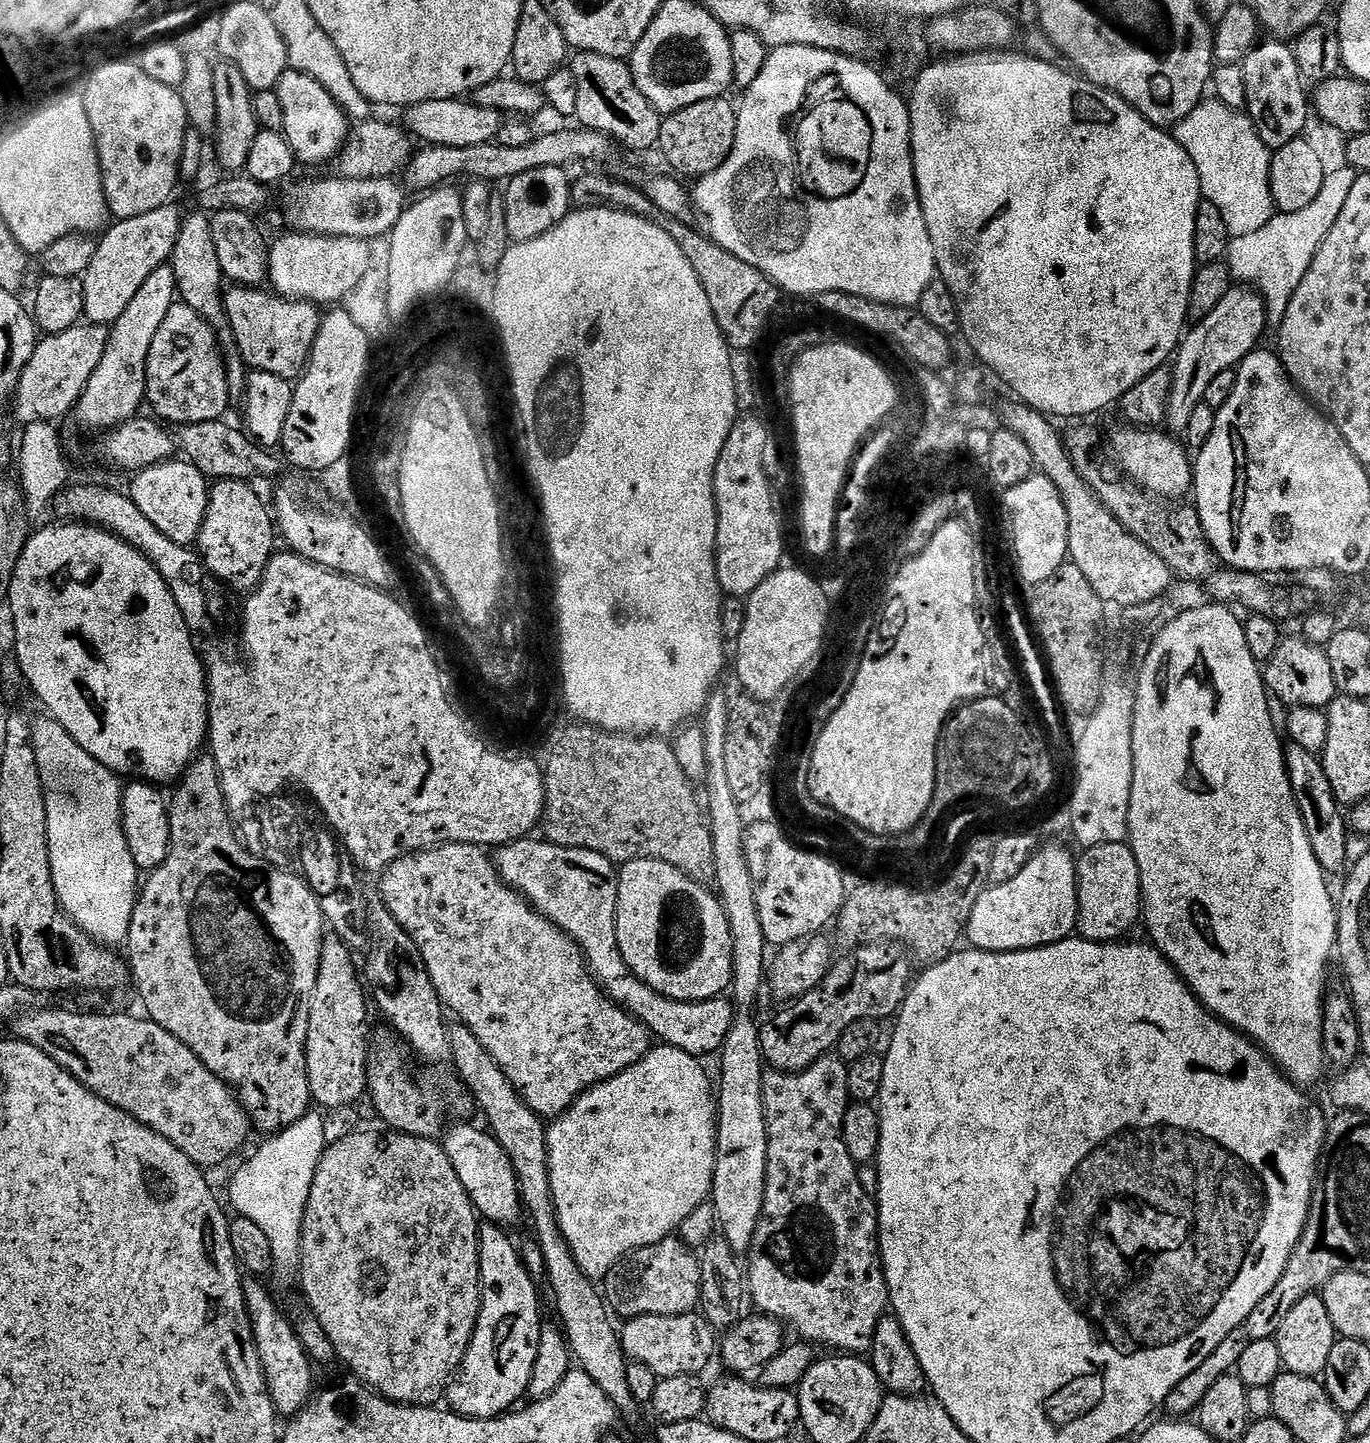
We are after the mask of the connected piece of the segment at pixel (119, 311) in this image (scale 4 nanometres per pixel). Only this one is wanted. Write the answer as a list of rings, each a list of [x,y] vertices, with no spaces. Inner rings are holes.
[[[175,203],[167,204],[150,214],[113,223],[103,233],[104,241],[95,247],[96,253],[82,280],[87,323],[101,326],[115,324],[122,314],[126,314],[126,308],[134,302],[138,290],[146,286],[146,278],[171,261],[185,221],[176,207]]]

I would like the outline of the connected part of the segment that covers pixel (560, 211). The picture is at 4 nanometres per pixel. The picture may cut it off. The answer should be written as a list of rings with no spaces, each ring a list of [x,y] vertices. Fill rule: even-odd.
[[[539,167],[516,176],[507,185],[506,234],[513,243],[532,241],[552,228],[556,228],[572,210],[573,183],[565,167]]]

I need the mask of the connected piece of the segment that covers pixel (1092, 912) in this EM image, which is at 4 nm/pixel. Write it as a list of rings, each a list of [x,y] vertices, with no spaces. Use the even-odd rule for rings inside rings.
[[[1127,843],[1098,845],[1083,855],[1076,866],[1079,935],[1098,944],[1119,941],[1142,916],[1138,862]]]

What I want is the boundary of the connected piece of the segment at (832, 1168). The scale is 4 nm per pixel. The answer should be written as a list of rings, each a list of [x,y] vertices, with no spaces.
[[[829,1054],[813,1064],[807,1072],[785,1074],[775,1070],[764,1074],[764,1113],[768,1127],[768,1169],[766,1170],[766,1194],[764,1209],[756,1237],[746,1260],[747,1295],[751,1303],[757,1304],[763,1315],[780,1321],[781,1325],[793,1328],[801,1341],[813,1346],[825,1344],[840,1354],[868,1354],[872,1351],[874,1330],[878,1330],[878,1322],[889,1311],[888,1283],[884,1277],[884,1264],[880,1260],[880,1213],[878,1204],[871,1195],[864,1193],[864,1184],[860,1181],[858,1166],[850,1158],[850,1150],[846,1150],[844,1141],[844,1115],[848,1113],[850,1099],[848,1094],[849,1065],[836,1054]]]

